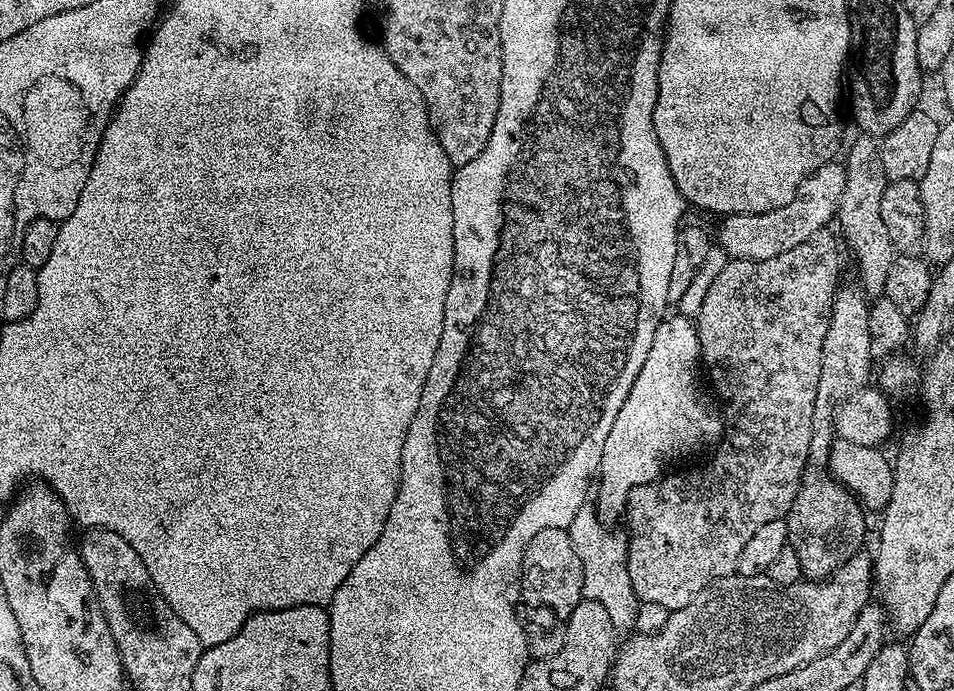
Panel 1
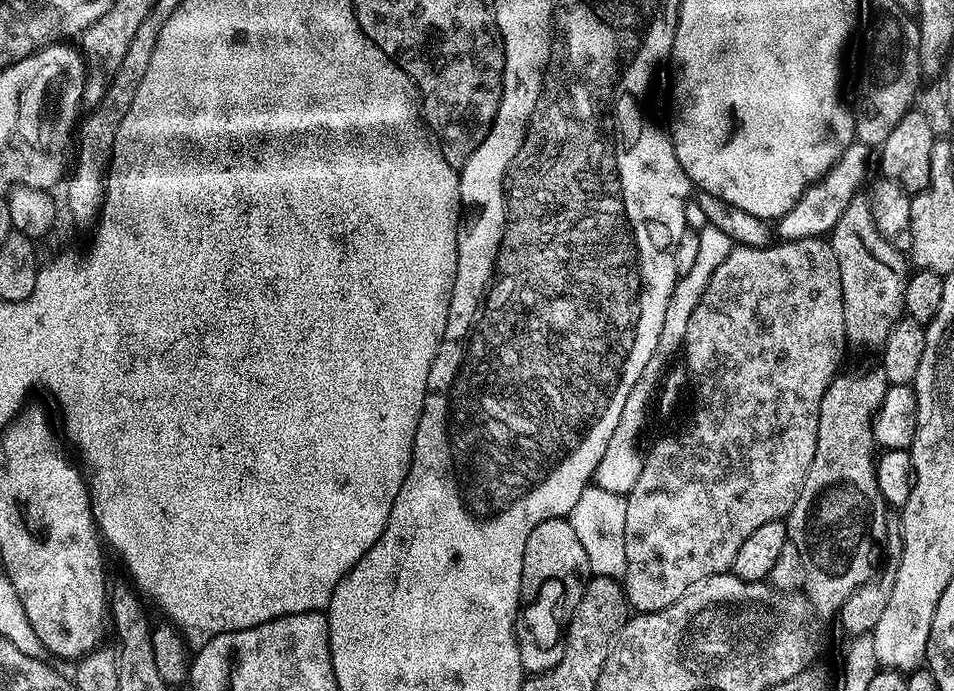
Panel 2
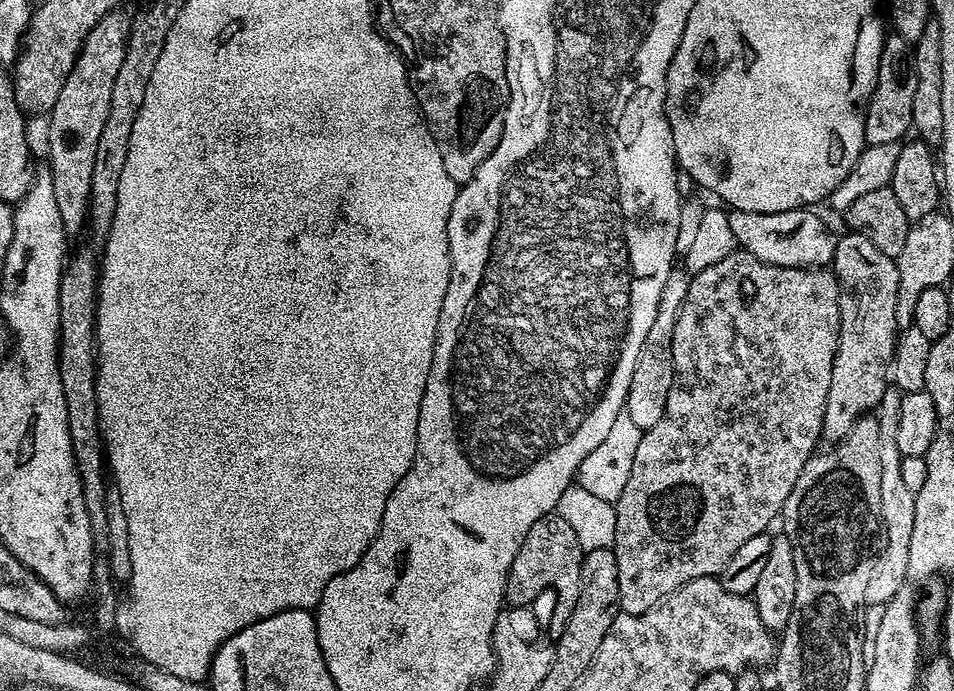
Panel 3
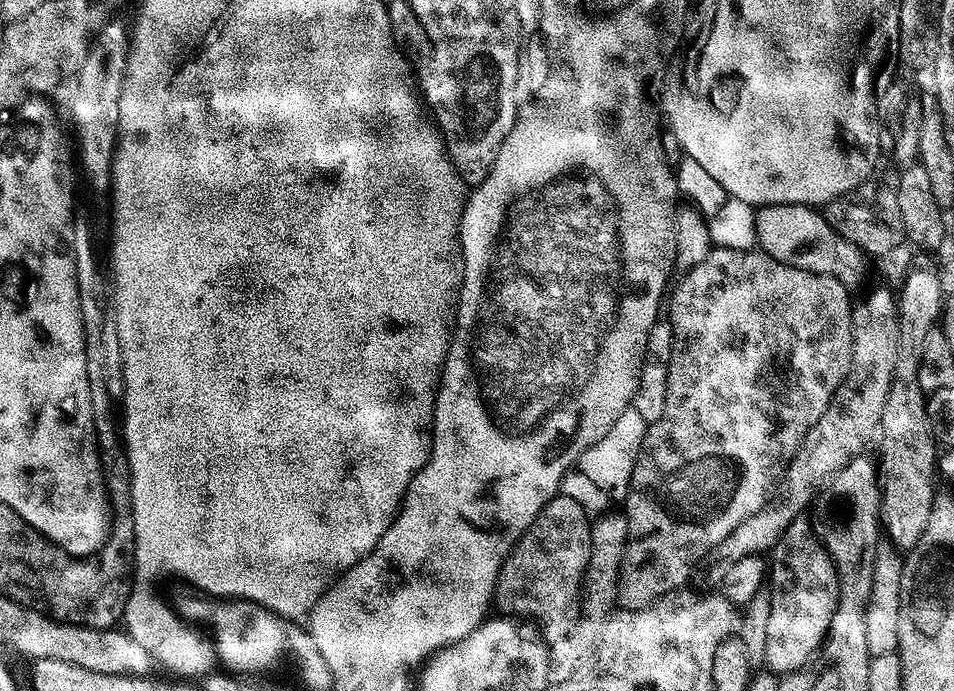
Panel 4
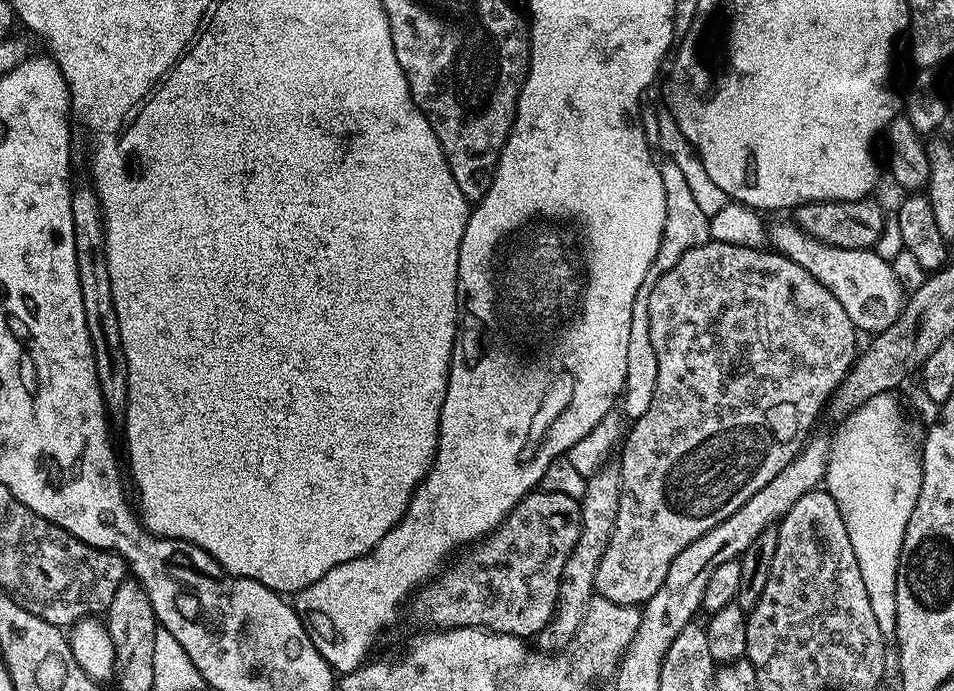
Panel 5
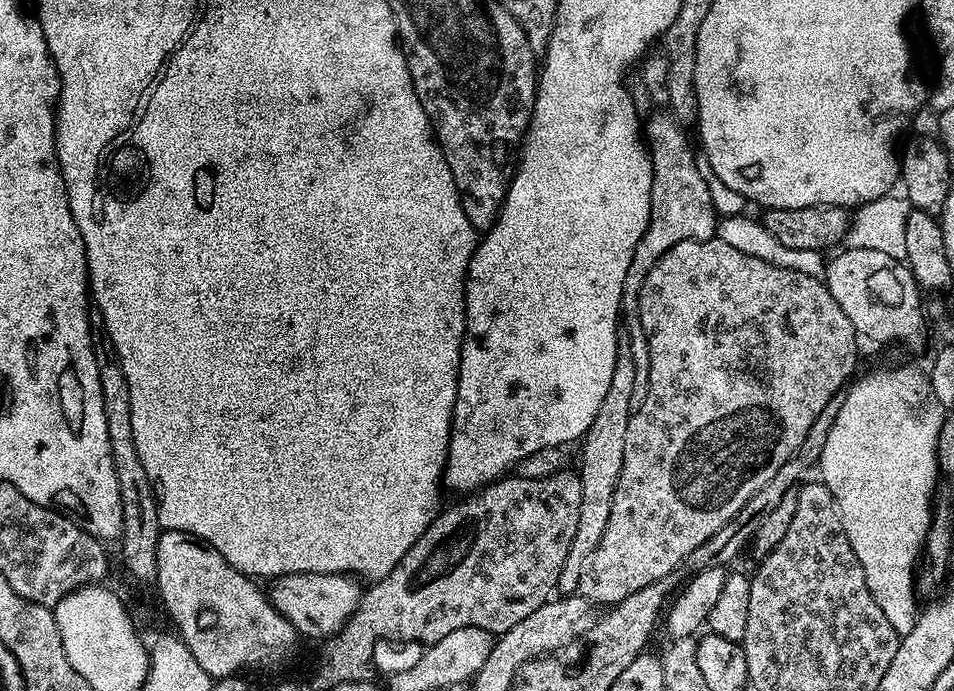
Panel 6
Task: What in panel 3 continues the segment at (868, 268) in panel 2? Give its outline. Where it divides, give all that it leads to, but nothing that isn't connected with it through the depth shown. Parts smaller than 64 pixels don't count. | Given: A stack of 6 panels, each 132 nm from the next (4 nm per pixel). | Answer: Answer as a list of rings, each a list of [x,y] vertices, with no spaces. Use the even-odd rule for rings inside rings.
[[[849,231],[848,236],[840,236],[836,241],[834,275],[840,285],[840,349],[836,351],[836,361],[832,371],[830,394],[826,398],[824,411],[825,441],[839,442],[850,434],[850,430],[863,416],[879,409],[880,399],[890,386],[890,369],[896,354],[898,329],[898,288],[900,286],[900,265],[893,257],[887,256],[870,237],[861,232]]]

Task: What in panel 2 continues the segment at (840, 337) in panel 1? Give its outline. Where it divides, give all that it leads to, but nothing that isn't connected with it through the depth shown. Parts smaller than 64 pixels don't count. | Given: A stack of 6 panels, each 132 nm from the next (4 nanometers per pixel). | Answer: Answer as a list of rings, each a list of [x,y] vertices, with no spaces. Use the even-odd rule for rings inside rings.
[[[882,370],[865,376],[840,374],[830,382],[826,394],[822,394],[814,462],[810,462],[806,482],[802,482],[798,502],[794,502],[786,517],[788,539],[800,555],[802,592],[812,592],[812,596],[845,596],[848,600],[854,590],[873,579],[872,571],[880,560],[880,543],[888,532],[888,516],[884,513],[886,503],[876,481],[878,445],[872,437],[872,422],[889,386]]]

